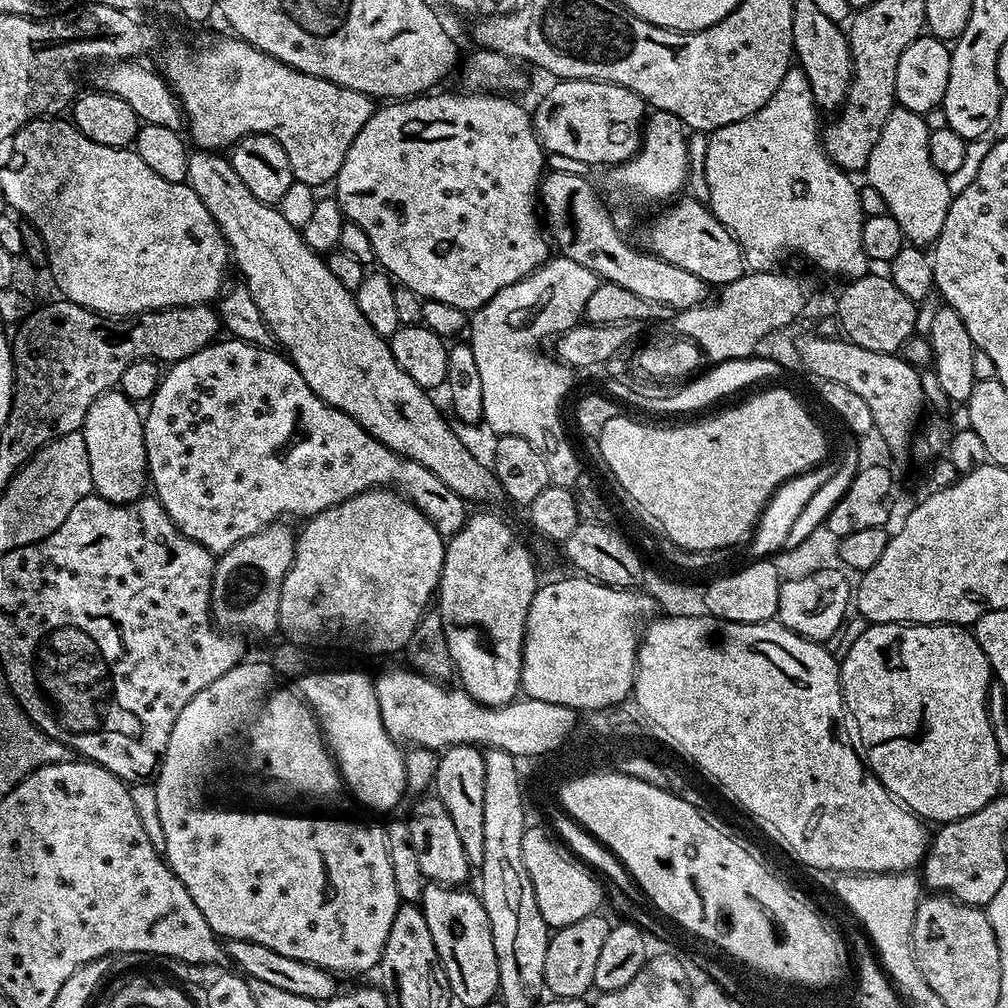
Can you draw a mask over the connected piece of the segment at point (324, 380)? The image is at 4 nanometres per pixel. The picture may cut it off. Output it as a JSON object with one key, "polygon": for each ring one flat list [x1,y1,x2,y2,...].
{"polygon":[[196,150,188,157,188,178,186,181,189,188,194,190,194,194,198,194,198,198,202,198,202,206,206,206,206,210,210,210,210,214,214,218,214,222,220,225,222,234,228,242,231,259,240,267,240,272,244,275,242,280,243,287,250,290,250,294,254,298,258,310,262,310,262,318,266,318,266,326,270,326,270,330,276,336,277,345,286,353,292,365,302,374,302,378,306,378,306,386,310,386,310,390,314,390,314,394,318,394,318,398,322,398,330,406,334,406,338,410,342,410,350,418,354,418,354,422,358,422,366,431,374,437,378,442,382,442,390,450,397,452,399,456,410,458,414,462,418,462,422,466,426,466,426,470,434,470,434,474,438,474,438,478,442,478,442,482,446,482,446,486,450,486,450,490,454,490,454,494,458,494,465,502,477,500,477,505,484,506,487,500,501,499,504,496,504,488,498,482,495,471,491,467,488,468,460,441,460,436,454,429,448,425,449,417,436,409,436,404,431,400,429,393,422,387,418,386,418,382,414,382,414,378,410,378,410,374,406,374,406,370,402,370,402,366,398,366,398,362,392,353,392,345,385,337,378,334,378,330,374,330,374,326,370,326,370,322,366,322,366,318,362,314,362,310,358,310,356,298,353,293,346,290,346,286,342,286,342,282,338,282,338,278,334,278,334,274,330,274,325,257,304,241,304,234,301,229,291,225,290,222,280,212,279,207,271,204,263,204,258,198,254,198,254,194,250,194,250,186,246,186,246,182,242,182,242,178,238,178,238,170,234,170,231,159,227,155,221,154,216,150]]}

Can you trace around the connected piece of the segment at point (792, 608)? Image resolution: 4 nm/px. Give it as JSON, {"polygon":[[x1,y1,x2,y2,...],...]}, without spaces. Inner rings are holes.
{"polygon":[[818,568,796,574,793,580,785,579,778,590,779,623,787,626,808,640,828,642,828,639,844,624,844,615,854,600,854,588,843,576,840,568]]}

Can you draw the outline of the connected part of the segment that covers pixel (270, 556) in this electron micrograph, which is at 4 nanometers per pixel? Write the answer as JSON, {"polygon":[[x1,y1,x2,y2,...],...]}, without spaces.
{"polygon":[[277,522,266,526,258,534,250,534,250,538,242,538,242,542,230,546,230,550,226,550,215,561,212,571,212,615,221,629,231,630,236,634,257,632,260,636,268,636,272,631,277,631,280,623,282,582,294,562,298,539,297,533,291,532,284,524,287,523]]}

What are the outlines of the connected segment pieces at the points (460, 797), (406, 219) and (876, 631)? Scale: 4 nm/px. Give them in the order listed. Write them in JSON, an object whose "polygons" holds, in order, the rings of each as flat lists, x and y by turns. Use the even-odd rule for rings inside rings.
{"polygons":[[[454,744,439,753,434,795,446,806,446,814,454,821,462,850,466,850,469,865,479,866,486,850,486,834,482,827,482,790,486,786,484,752,474,744]],[[479,90,459,91,421,94,415,98,388,102,377,107,366,126,358,130,358,138,350,142,350,150,346,150,346,158,334,181,334,195,344,211,345,221,362,226,362,230,366,230,366,238,370,238,370,246,374,246,375,263,387,272,397,285,414,290,424,300,446,302,446,306,458,306,465,314,471,314,486,302,490,302,490,298,494,298,498,290,514,286,514,282,526,278,549,259,550,240,538,215,538,189,546,171,546,153,536,136,529,109,515,104,512,101,515,99,504,94]],[[874,624,865,629,865,632,849,646,844,660,842,656,839,661,840,693,844,696,847,715,856,723,856,732,860,735,859,747,866,757,866,764,872,775,877,776,883,782,884,789,891,796,895,796,909,812,915,812,928,822,957,820,966,818,966,814,974,814,974,810,982,810,982,806,986,806,986,802,990,802,1001,791,1002,759,998,742,994,742,994,730,988,721,988,686,993,683,994,677,986,654,982,654,982,646,978,646,975,636,967,627,958,624]]]}

